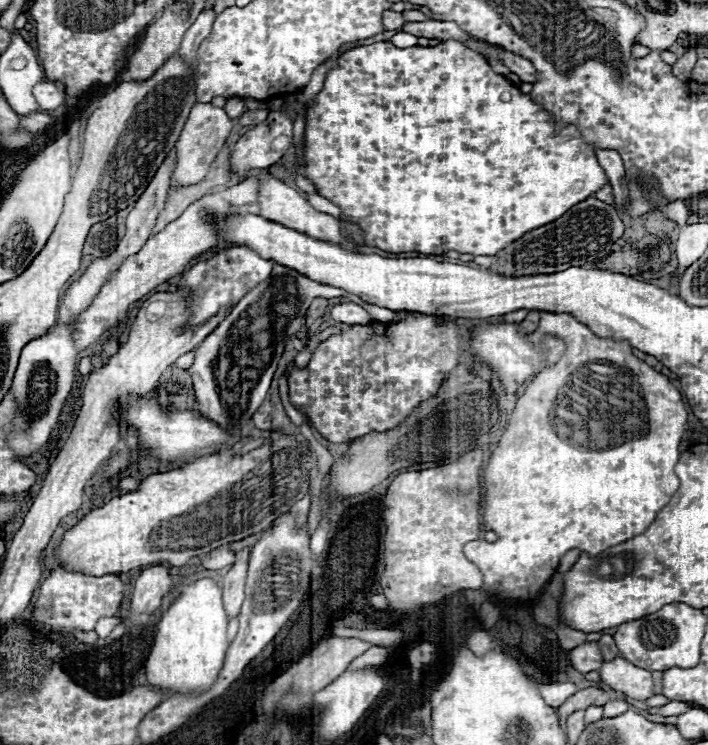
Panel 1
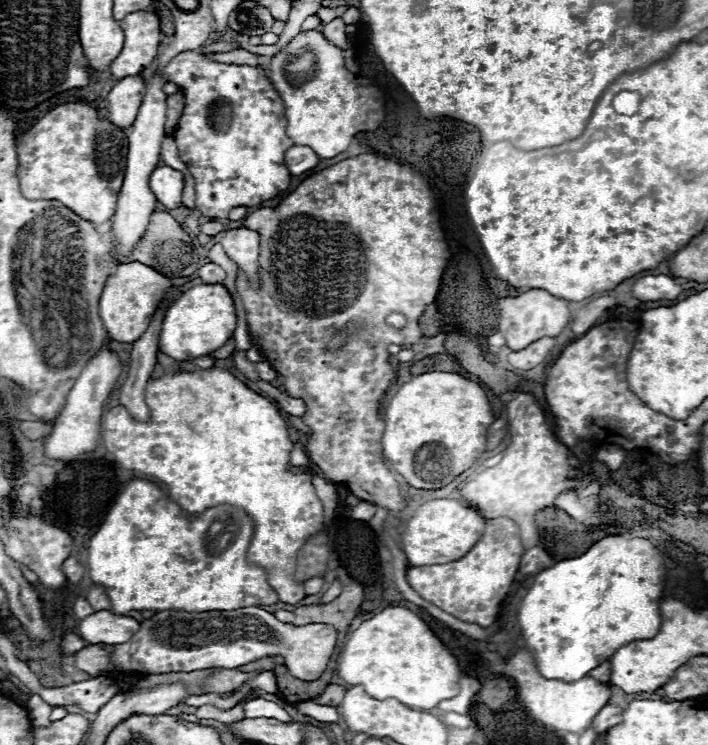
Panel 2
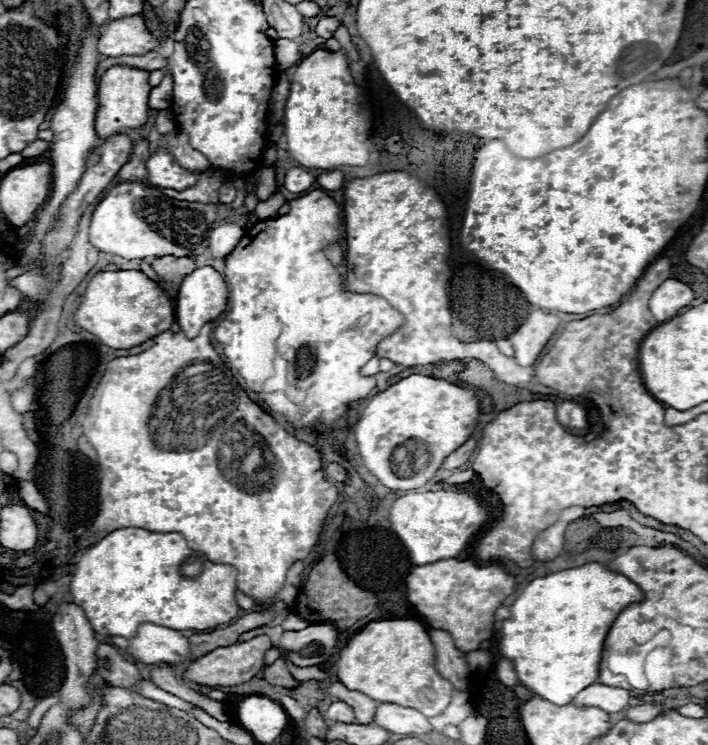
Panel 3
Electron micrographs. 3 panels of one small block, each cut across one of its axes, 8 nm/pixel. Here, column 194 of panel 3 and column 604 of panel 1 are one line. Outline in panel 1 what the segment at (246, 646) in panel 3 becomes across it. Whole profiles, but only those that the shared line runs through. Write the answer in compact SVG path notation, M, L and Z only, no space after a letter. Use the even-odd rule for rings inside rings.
M614 658L610 662L602 662L602 668L598 670L604 684L608 684L612 690L622 692L628 698L634 700L646 700L652 696L652 674L644 668L638 668L624 658Z

